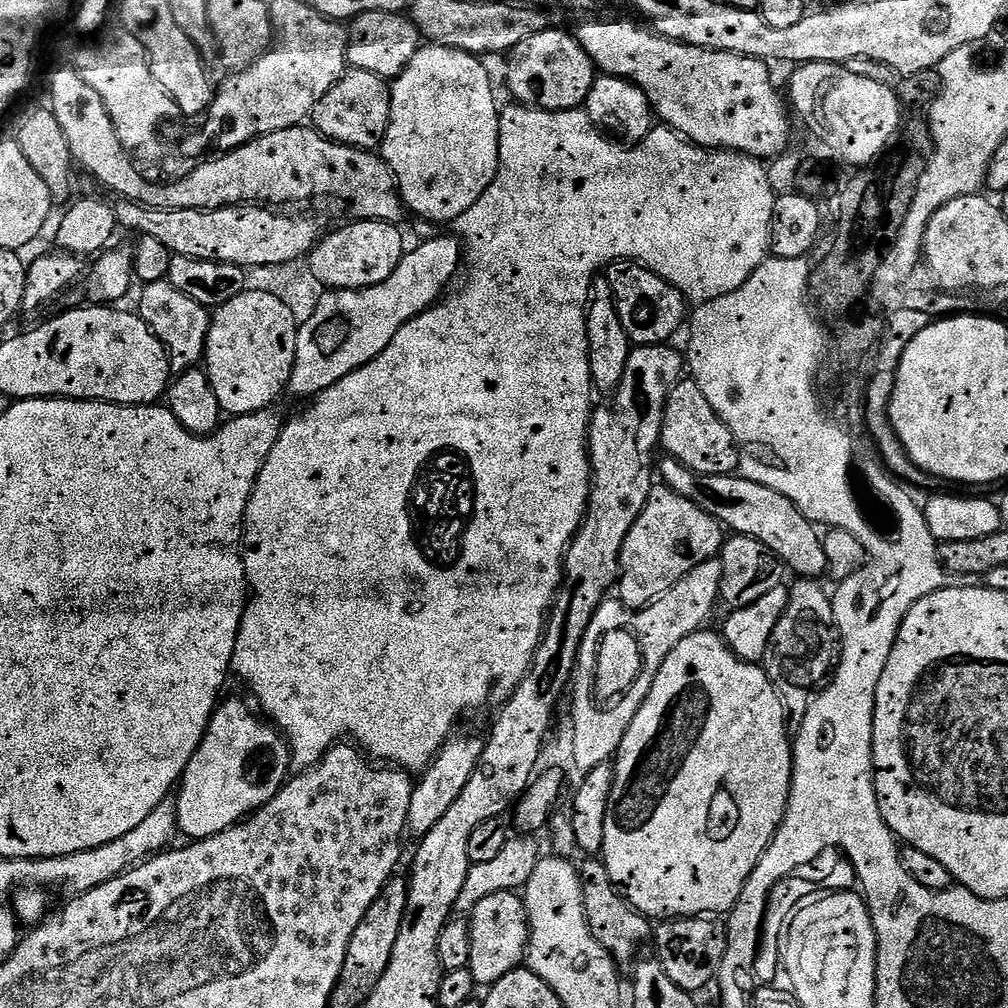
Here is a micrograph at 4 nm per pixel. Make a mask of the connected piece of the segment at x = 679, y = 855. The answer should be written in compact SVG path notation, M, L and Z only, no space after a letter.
M701 630L682 638L674 650L662 662L662 670L654 678L654 686L650 686L650 694L642 702L638 714L634 714L634 722L630 722L630 730L626 730L626 738L622 738L620 751L614 757L616 777L614 790L610 794L610 806L606 814L606 838L602 859L606 870L610 870L610 878L616 887L624 893L629 904L642 916L656 922L685 916L704 916L705 914L727 914L738 902L742 894L742 886L757 875L760 859L766 849L772 846L772 836L778 830L782 818L786 814L786 806L792 799L792 777L794 761L792 759L793 741L784 725L784 711L779 694L774 690L770 678L760 664L751 664L739 660L725 644L719 631Z

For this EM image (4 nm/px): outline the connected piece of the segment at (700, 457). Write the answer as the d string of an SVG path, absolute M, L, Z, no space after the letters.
M681 379L670 394L660 435L660 443L667 455L673 456L682 466L707 476L731 476L739 469L741 449L736 435L718 418L714 406L706 402L706 394L698 390L695 380Z

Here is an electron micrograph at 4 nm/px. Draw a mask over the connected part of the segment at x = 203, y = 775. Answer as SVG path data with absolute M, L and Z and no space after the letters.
M221 699L216 711L212 713L208 729L194 758L190 758L184 775L180 777L178 791L174 796L178 806L176 826L183 835L185 832L189 836L189 841L205 840L222 834L228 828L259 812L276 797L280 787L289 779L290 753L284 737L267 719L253 712L240 700Z

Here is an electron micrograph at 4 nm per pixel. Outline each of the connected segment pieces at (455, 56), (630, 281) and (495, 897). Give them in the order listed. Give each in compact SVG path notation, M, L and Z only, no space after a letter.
M421 46L410 66L391 81L390 126L382 159L396 179L409 213L451 225L494 182L500 161L500 114L485 61L446 46Z
M617 260L606 269L606 279L614 294L614 306L618 306L618 318L631 338L633 345L668 344L671 336L685 327L690 316L690 305L683 294L670 282L663 280L635 260Z
M519 891L499 892L490 894L490 898L482 898L472 908L470 913L472 925L472 937L470 938L468 969L478 986L491 986L496 984L506 974L510 974L515 968L525 963L528 954L528 939L530 938L530 926L528 925L528 911L524 905L523 895Z

